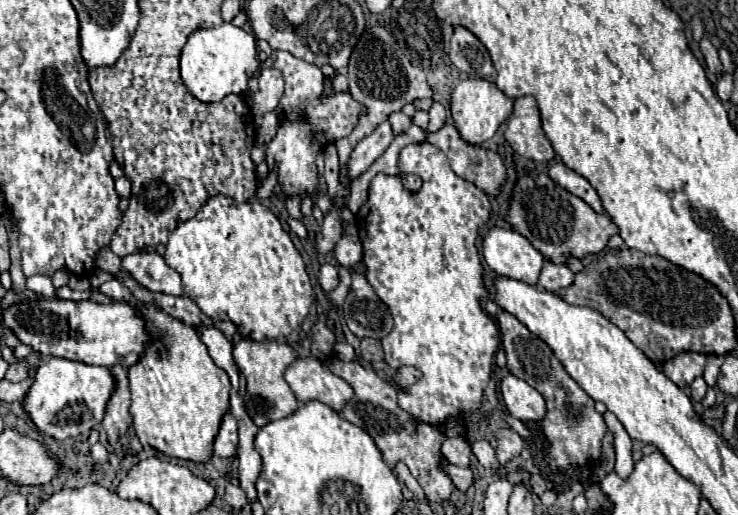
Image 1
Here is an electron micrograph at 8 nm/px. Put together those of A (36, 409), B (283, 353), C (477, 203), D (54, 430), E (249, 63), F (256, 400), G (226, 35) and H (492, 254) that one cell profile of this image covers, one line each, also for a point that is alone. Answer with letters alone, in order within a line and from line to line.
A D
B F
C
E G
H

